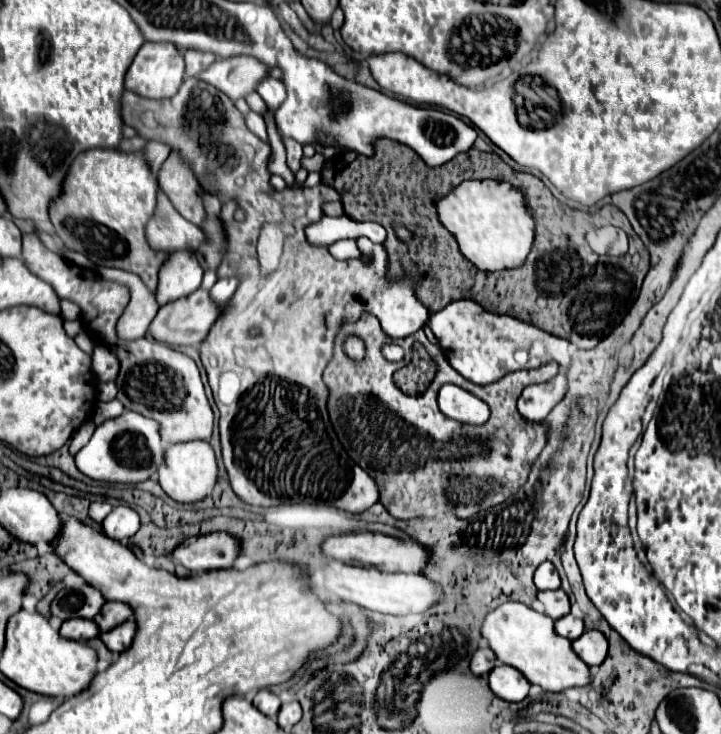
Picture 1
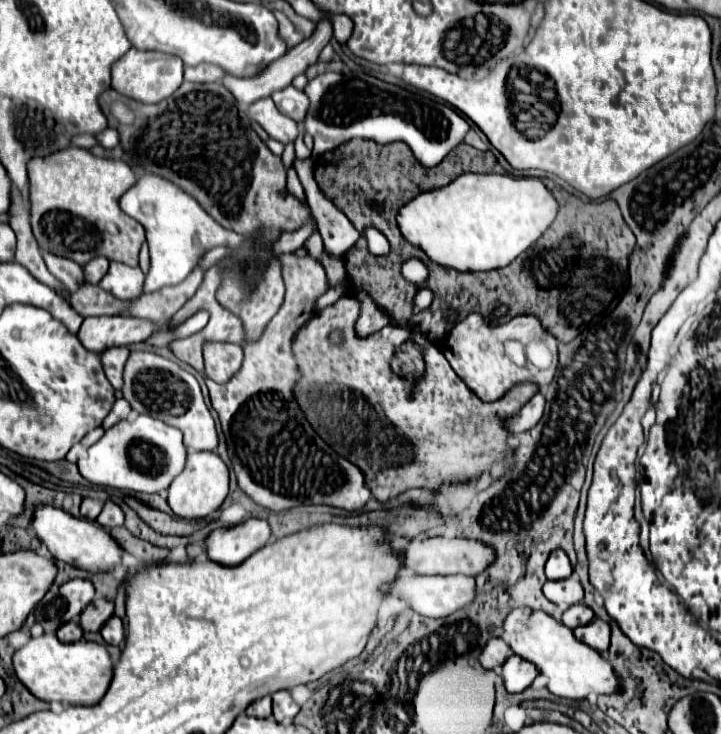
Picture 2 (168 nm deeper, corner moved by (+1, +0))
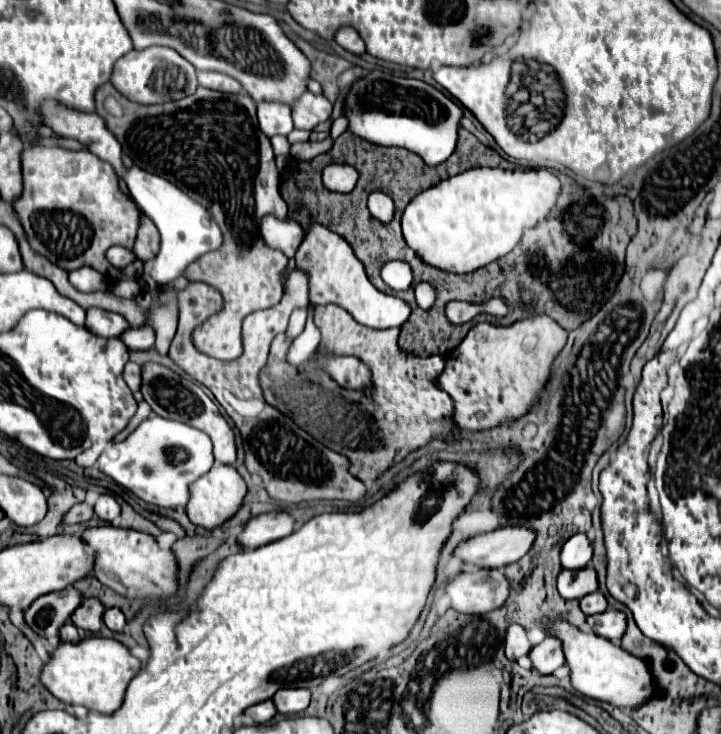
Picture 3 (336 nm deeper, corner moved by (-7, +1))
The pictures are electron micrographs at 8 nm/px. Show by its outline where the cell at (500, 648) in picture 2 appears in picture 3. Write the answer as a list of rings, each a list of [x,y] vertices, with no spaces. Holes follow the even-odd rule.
[[[510,625],[506,633],[506,659],[514,661],[530,651],[530,641],[520,625]]]

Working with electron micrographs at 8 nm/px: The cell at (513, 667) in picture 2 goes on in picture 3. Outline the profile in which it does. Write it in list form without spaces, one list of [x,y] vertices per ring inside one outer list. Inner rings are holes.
[[[546,637],[540,645],[532,647],[528,657],[532,661],[532,669],[536,669],[540,675],[550,675],[552,671],[564,665],[564,653],[560,641],[556,641],[554,637]]]

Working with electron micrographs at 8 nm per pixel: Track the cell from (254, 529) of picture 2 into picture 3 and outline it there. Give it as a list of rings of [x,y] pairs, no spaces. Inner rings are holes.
[[[272,511],[272,513],[252,517],[244,525],[244,531],[238,535],[236,541],[246,551],[282,539],[292,531],[294,531],[294,519],[284,511]]]

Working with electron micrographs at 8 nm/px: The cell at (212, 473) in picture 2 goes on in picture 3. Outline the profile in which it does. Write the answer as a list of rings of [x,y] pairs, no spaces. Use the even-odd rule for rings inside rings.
[[[216,461],[204,477],[194,481],[194,485],[190,489],[190,499],[186,505],[188,519],[198,527],[216,529],[218,525],[222,525],[226,519],[230,519],[238,511],[244,495],[246,495],[246,483],[240,477],[240,473],[232,465],[220,465]]]

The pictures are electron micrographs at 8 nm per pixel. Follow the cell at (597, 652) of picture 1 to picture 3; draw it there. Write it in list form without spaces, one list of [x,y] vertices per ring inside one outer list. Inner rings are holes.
[[[604,611],[600,615],[590,615],[588,625],[604,639],[618,641],[626,631],[626,615],[620,611]]]

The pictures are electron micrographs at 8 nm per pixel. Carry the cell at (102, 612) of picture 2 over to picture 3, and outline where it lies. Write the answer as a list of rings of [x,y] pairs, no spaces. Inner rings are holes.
[[[90,597],[90,599],[84,599],[84,601],[82,601],[80,609],[74,611],[74,615],[72,615],[70,621],[72,621],[76,627],[80,627],[80,629],[98,633],[100,627],[104,625],[104,621],[102,621],[104,611],[106,611],[106,607],[104,607],[98,599],[92,599],[92,597]]]

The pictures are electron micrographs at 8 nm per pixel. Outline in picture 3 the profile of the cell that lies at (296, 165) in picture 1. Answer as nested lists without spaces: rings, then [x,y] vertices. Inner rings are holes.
[[[278,101],[258,103],[258,121],[260,121],[262,133],[266,133],[268,137],[288,135],[294,129],[294,123],[290,117],[290,107],[286,103],[278,103]]]

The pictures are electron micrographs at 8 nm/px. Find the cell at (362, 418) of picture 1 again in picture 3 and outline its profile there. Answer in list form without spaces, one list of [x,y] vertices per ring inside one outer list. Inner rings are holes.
[[[320,305],[314,311],[314,325],[320,331],[320,345],[318,355],[312,355],[302,365],[294,367],[288,363],[286,353],[290,349],[290,339],[286,335],[278,335],[272,341],[268,365],[264,367],[260,375],[260,383],[264,389],[264,397],[270,405],[280,409],[284,415],[290,415],[304,431],[308,431],[316,441],[326,445],[328,449],[346,455],[352,461],[352,475],[360,481],[376,481],[382,473],[386,473],[392,465],[404,461],[412,451],[426,447],[434,439],[444,439],[448,443],[460,441],[458,425],[452,421],[454,401],[448,399],[448,393],[440,389],[434,381],[444,371],[444,357],[410,357],[398,347],[398,333],[400,329],[368,329],[338,305]],[[340,355],[352,355],[364,361],[370,369],[370,389],[358,391],[358,389],[344,389],[342,385],[336,385],[328,373],[318,365],[318,359],[322,357],[340,357]]]

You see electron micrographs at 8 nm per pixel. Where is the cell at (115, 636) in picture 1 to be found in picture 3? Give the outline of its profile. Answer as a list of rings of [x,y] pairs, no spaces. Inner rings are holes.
[[[116,607],[106,609],[106,613],[104,613],[104,623],[106,623],[106,627],[108,627],[110,631],[116,631],[116,633],[122,633],[124,627],[126,627],[124,613],[122,613],[120,609],[116,609]]]

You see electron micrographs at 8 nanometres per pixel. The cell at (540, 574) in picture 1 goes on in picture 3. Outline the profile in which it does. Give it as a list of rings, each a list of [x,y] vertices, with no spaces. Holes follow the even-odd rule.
[[[576,533],[570,537],[560,553],[562,569],[584,569],[592,559],[592,545],[584,533]]]

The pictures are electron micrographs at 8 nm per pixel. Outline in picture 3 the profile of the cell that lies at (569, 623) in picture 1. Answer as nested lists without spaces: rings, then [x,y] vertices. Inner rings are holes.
[[[596,591],[596,593],[592,593],[592,595],[588,595],[588,597],[584,597],[580,601],[580,609],[582,609],[584,615],[604,613],[606,611],[606,599],[604,599],[604,595],[600,591]]]

